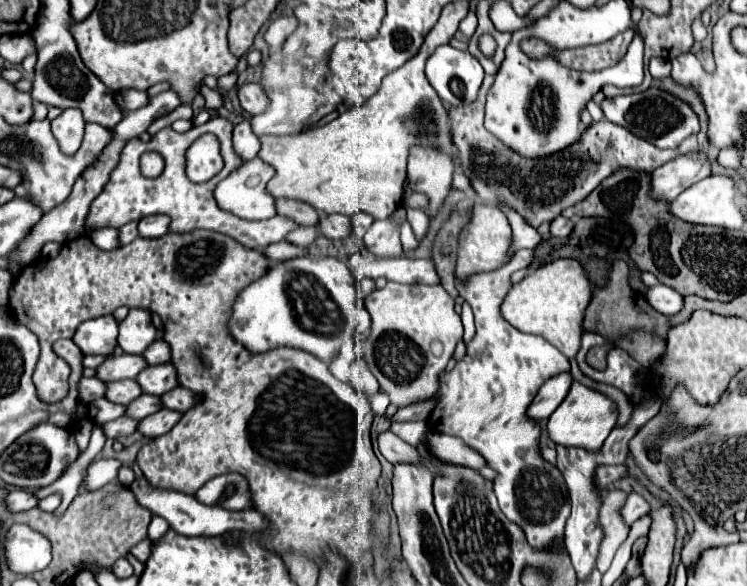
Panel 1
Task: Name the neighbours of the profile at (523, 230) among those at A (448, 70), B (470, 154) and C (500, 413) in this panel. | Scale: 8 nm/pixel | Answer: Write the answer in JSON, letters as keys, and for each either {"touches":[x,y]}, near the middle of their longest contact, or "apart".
{"A":"apart","B":{"touches":[519,214]},"C":{"touches":[522,248]}}

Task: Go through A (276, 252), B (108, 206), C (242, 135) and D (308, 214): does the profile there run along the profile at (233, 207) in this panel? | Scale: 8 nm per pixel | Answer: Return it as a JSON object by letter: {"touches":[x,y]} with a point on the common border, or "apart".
{"A":"apart","B":{"touches":[231,212]},"C":{"touches":[251,159]},"D":{"touches":[274,207]}}

